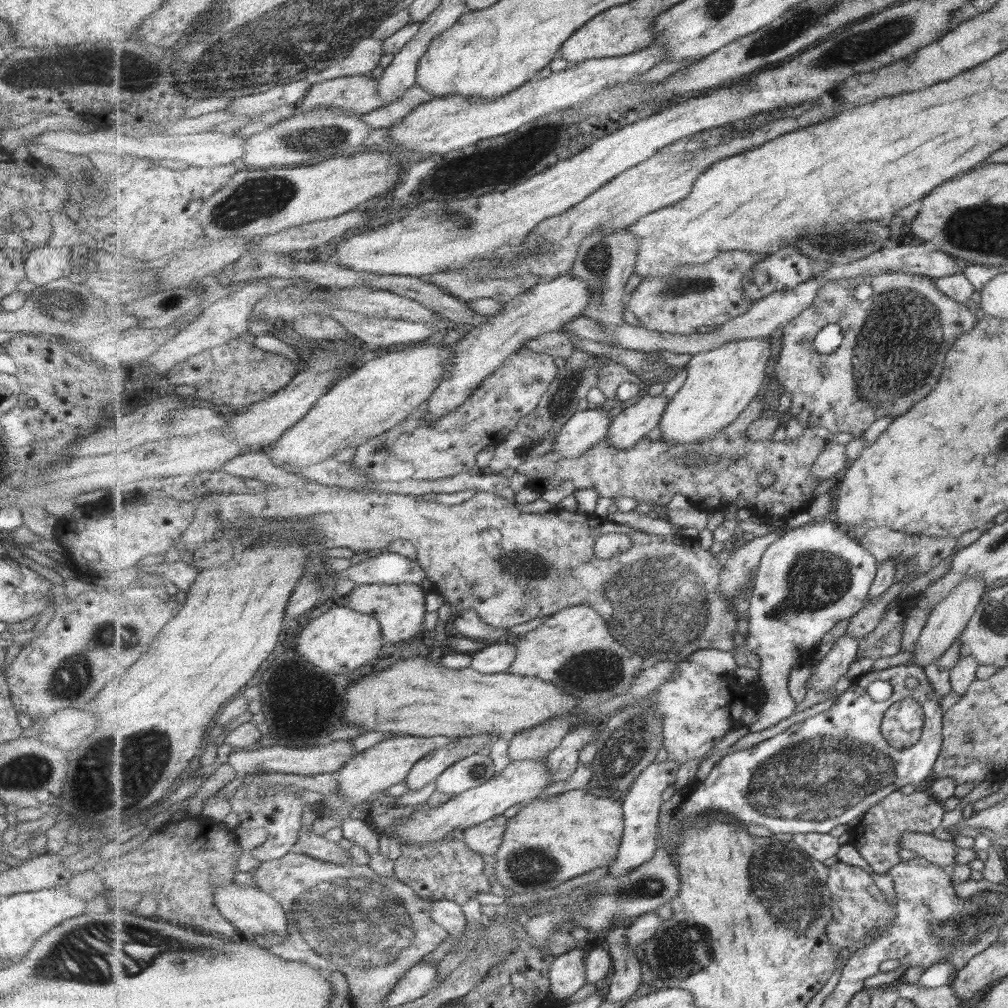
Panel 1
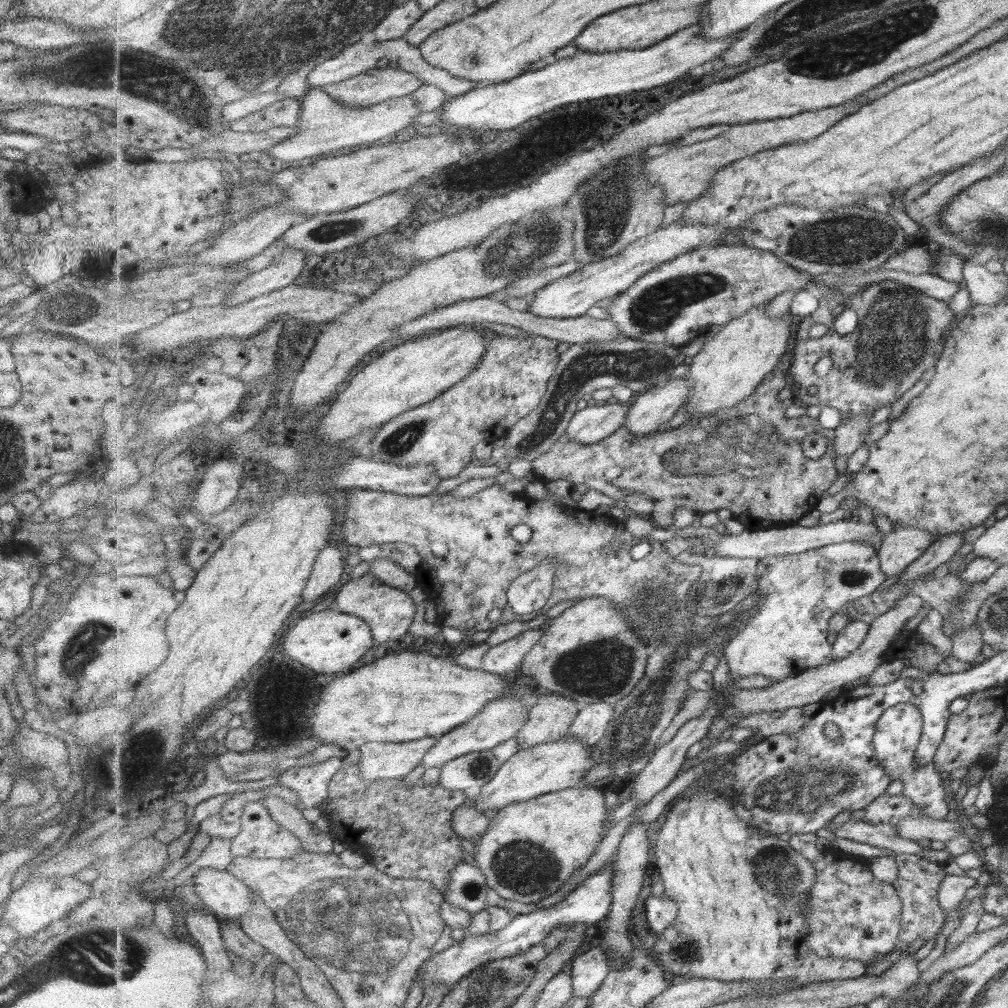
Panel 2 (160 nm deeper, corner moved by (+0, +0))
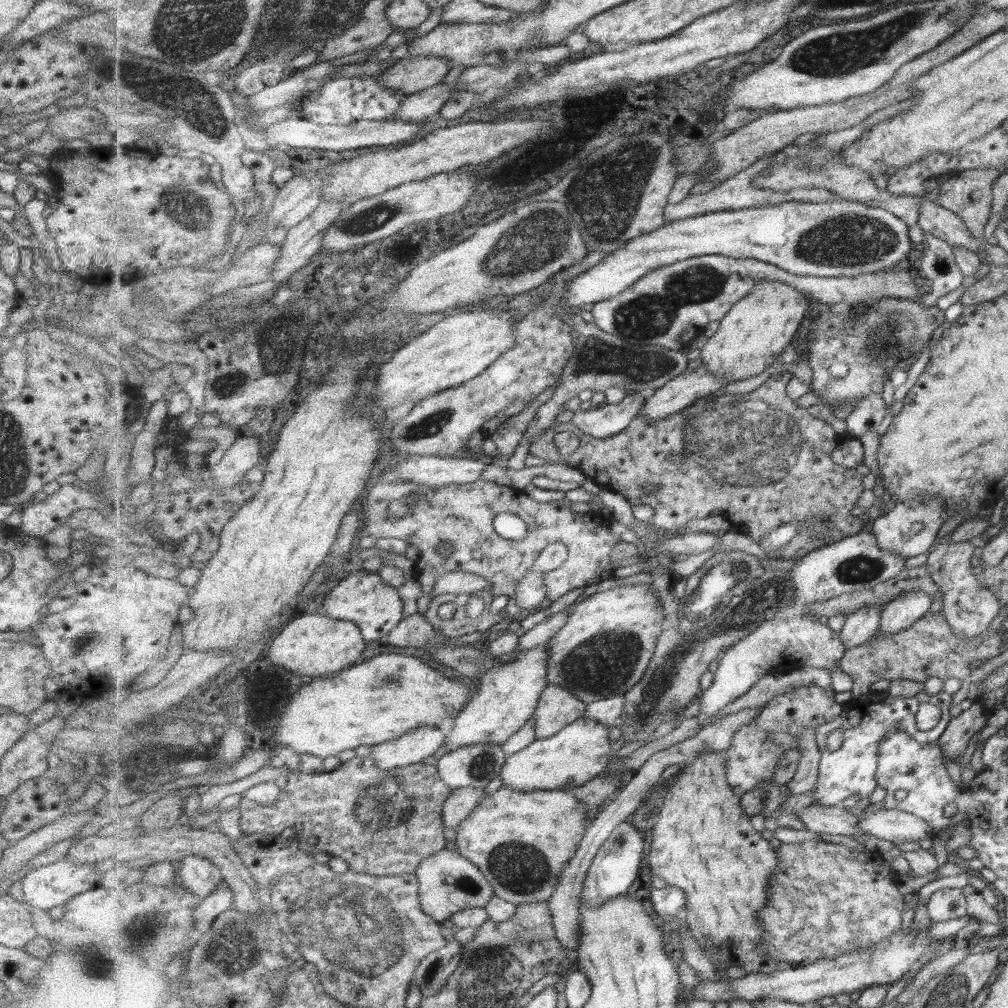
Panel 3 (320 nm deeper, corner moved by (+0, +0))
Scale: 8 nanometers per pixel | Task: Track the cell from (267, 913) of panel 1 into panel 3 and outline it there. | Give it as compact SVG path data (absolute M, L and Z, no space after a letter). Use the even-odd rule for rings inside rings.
M189 855L180 860L178 879L197 896L205 898L215 889L227 883L222 870L201 855Z

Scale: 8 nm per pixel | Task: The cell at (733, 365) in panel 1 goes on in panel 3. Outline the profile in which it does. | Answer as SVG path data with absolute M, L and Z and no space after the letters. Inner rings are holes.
M761 279L753 291L731 307L718 330L701 348L703 364L714 375L726 380L724 386L765 372L795 338L809 308L808 299L785 281Z

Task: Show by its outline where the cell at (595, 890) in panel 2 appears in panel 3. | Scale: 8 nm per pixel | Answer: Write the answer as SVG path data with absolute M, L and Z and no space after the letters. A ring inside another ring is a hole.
M630 820L617 825L593 858L584 882L581 903L596 907L612 898L627 894L629 888L639 878L639 870L641 870L641 862L643 862L643 846L645 846L645 837L631 824Z

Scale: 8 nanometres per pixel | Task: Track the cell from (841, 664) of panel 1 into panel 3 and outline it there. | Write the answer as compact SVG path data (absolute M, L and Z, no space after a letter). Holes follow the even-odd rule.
M863 607L846 617L841 629L841 640L847 650L867 644L878 632L883 608Z

